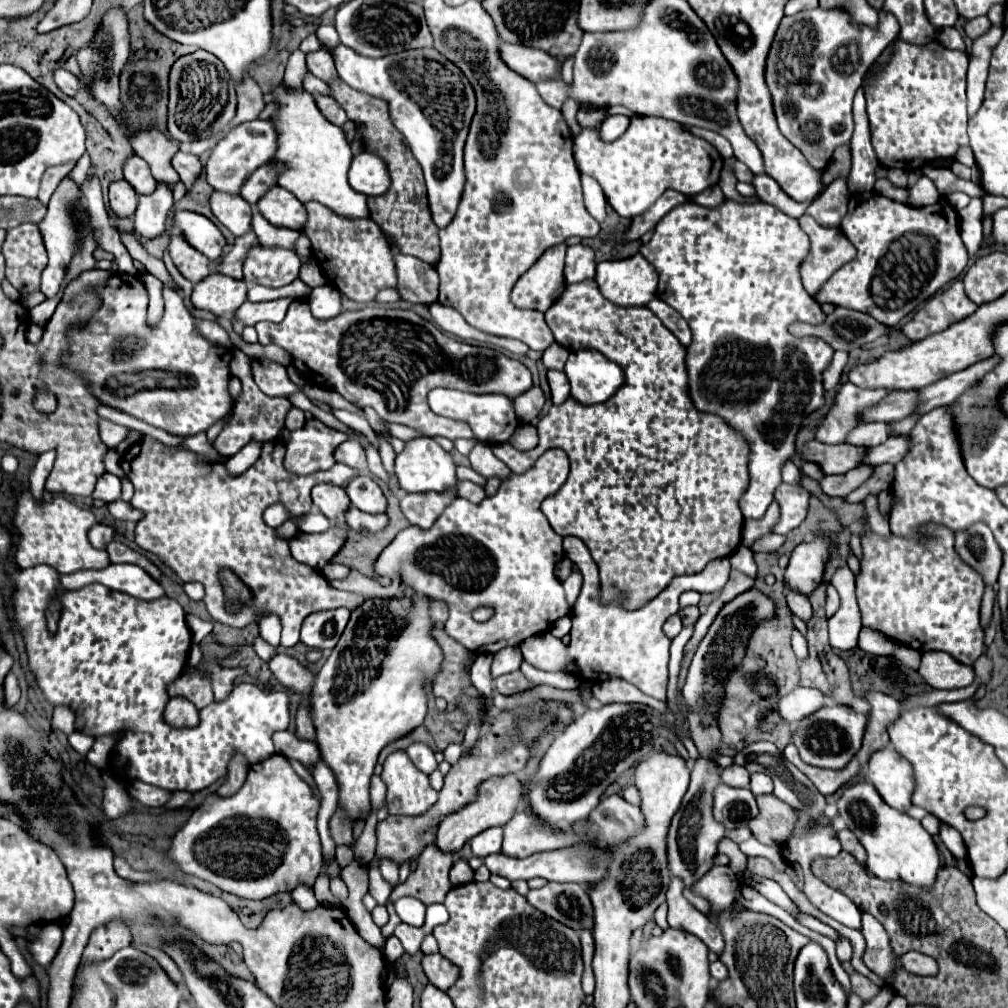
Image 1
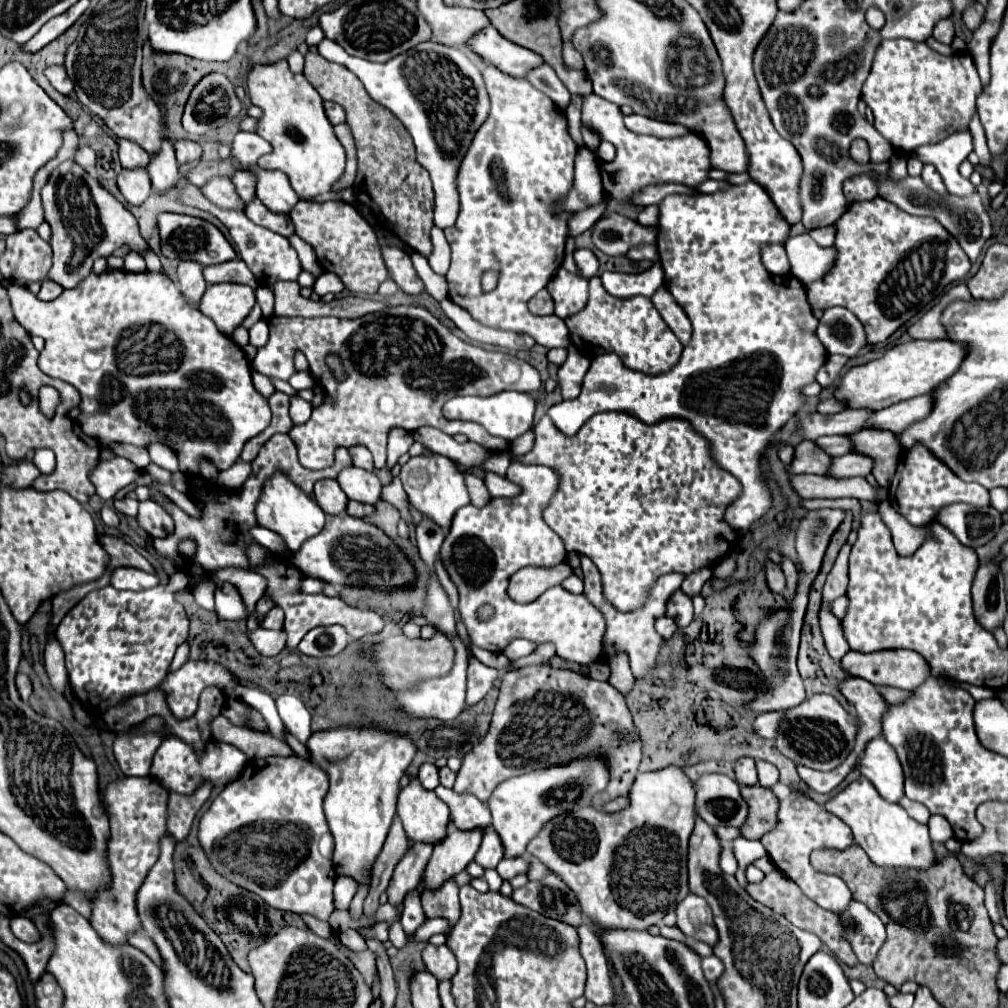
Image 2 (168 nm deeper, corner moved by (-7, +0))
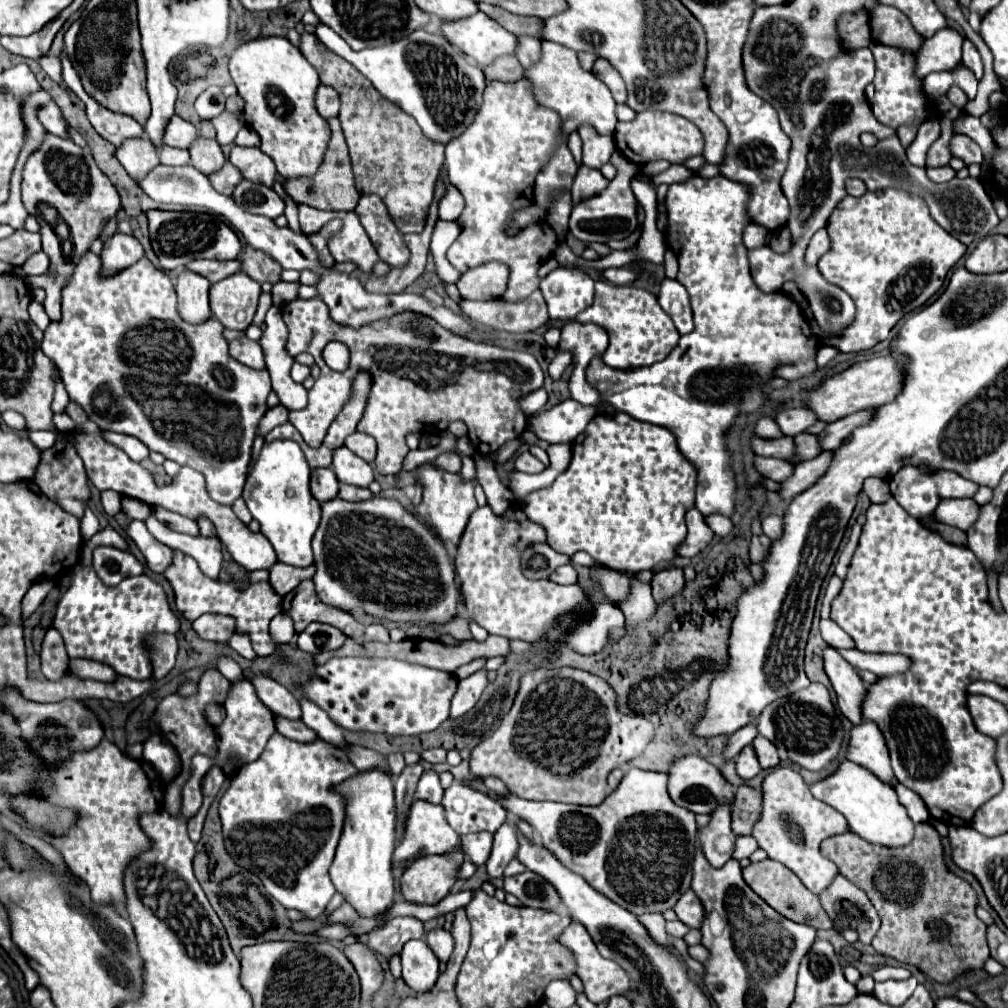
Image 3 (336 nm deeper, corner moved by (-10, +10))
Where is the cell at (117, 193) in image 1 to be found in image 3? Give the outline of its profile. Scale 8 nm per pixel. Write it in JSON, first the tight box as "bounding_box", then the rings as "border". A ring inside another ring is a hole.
{"bounding_box":[117,138,159,182],"border":[[[147,138],[125,140],[117,148],[117,160],[127,170],[127,174],[137,182],[143,180],[143,176],[147,176],[147,172],[151,172],[151,168],[159,164],[157,148]]]}

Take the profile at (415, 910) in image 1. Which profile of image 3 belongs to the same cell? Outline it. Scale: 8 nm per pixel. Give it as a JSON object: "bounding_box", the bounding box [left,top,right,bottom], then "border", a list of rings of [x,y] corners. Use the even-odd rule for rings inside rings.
{"bounding_box":[401,940,439,992],"border":[[[409,940],[401,952],[403,980],[415,992],[429,992],[439,976],[439,960],[425,940]]]}

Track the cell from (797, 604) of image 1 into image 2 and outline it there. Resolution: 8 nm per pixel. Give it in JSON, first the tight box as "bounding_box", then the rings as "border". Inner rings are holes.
{"bounding_box":[766,560,786,594],"border":[[[766,560],[766,584],[776,594],[782,594],[784,586],[786,586],[786,580],[784,580],[784,574],[782,574],[780,566],[770,562],[770,560]]]}

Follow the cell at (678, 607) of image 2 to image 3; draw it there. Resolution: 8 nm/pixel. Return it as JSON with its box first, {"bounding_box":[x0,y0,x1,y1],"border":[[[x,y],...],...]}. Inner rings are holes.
{"bounding_box":[653,568,685,604],"border":[[[667,568],[655,574],[653,582],[653,598],[657,604],[665,604],[665,600],[675,598],[683,592],[685,588],[685,578],[683,578],[683,570],[681,568]]]}

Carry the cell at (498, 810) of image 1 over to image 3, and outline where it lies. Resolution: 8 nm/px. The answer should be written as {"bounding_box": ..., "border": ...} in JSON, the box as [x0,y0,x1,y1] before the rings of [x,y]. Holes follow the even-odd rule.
{"bounding_box":[401,846,465,904],"border":[[[459,846],[455,852],[447,852],[447,856],[421,856],[401,874],[403,898],[421,904],[439,902],[455,884],[465,858]]]}

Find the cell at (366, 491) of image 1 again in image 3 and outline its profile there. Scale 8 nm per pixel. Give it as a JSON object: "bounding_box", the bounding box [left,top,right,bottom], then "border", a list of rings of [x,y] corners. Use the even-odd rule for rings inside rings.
{"bounding_box":[331,446,375,488],"border":[[[345,446],[335,450],[333,466],[331,468],[337,474],[339,482],[343,482],[343,484],[367,488],[375,480],[373,466],[367,464],[365,460],[361,460],[357,454],[349,452]]]}

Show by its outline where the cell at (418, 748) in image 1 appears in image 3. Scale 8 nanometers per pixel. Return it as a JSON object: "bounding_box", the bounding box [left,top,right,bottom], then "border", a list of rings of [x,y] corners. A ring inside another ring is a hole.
{"bounding_box":[415,770,443,804],"border":[[[425,770],[419,784],[417,784],[417,792],[415,792],[415,800],[427,800],[433,804],[439,804],[443,798],[443,788],[439,782],[439,774],[435,770]]]}

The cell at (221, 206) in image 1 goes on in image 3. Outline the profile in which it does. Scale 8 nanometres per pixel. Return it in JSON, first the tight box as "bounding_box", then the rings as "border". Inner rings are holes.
{"bounding_box":[189,138,225,174],"border":[[[197,138],[191,144],[189,154],[191,154],[191,166],[195,166],[203,174],[217,172],[225,164],[225,156],[223,156],[221,146],[217,144],[217,140]]]}

